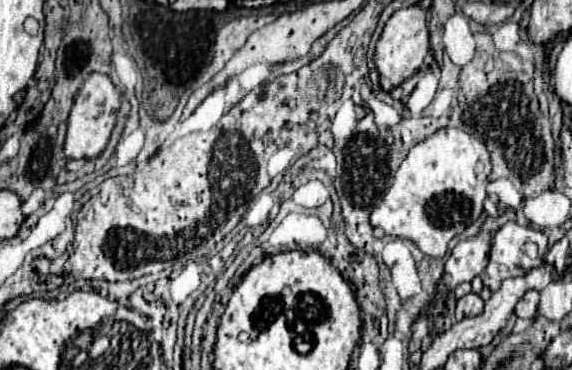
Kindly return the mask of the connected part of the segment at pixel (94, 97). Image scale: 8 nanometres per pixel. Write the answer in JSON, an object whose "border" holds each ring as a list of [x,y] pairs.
{"border":[[[91,73],[79,89],[79,95],[75,97],[75,105],[73,105],[69,121],[67,121],[65,157],[67,159],[95,159],[95,157],[99,157],[109,143],[111,131],[117,123],[119,107],[121,107],[121,93],[111,83],[111,79],[101,73]]]}

